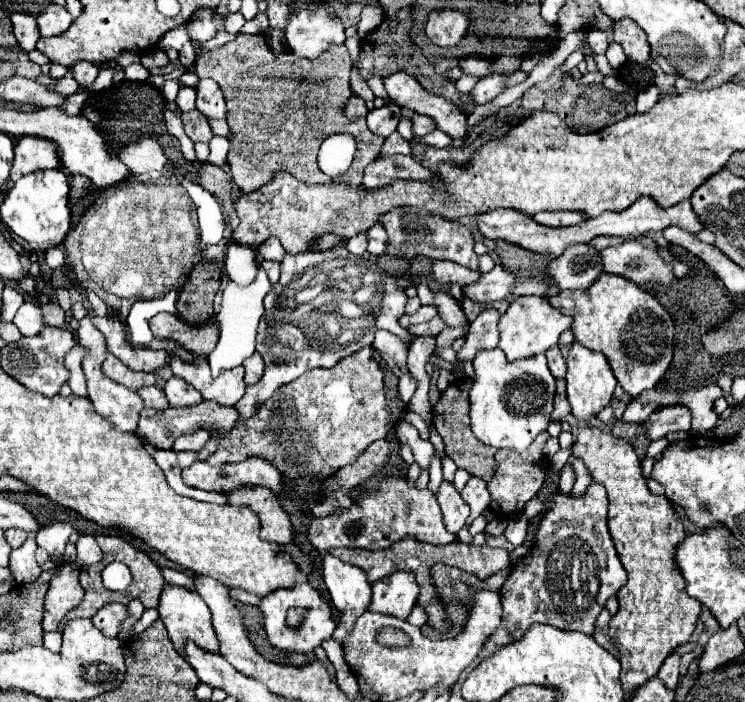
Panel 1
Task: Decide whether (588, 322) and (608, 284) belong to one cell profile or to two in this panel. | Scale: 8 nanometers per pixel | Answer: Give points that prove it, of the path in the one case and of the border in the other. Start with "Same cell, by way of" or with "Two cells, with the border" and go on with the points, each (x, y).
Same cell, by way of (590, 318)

